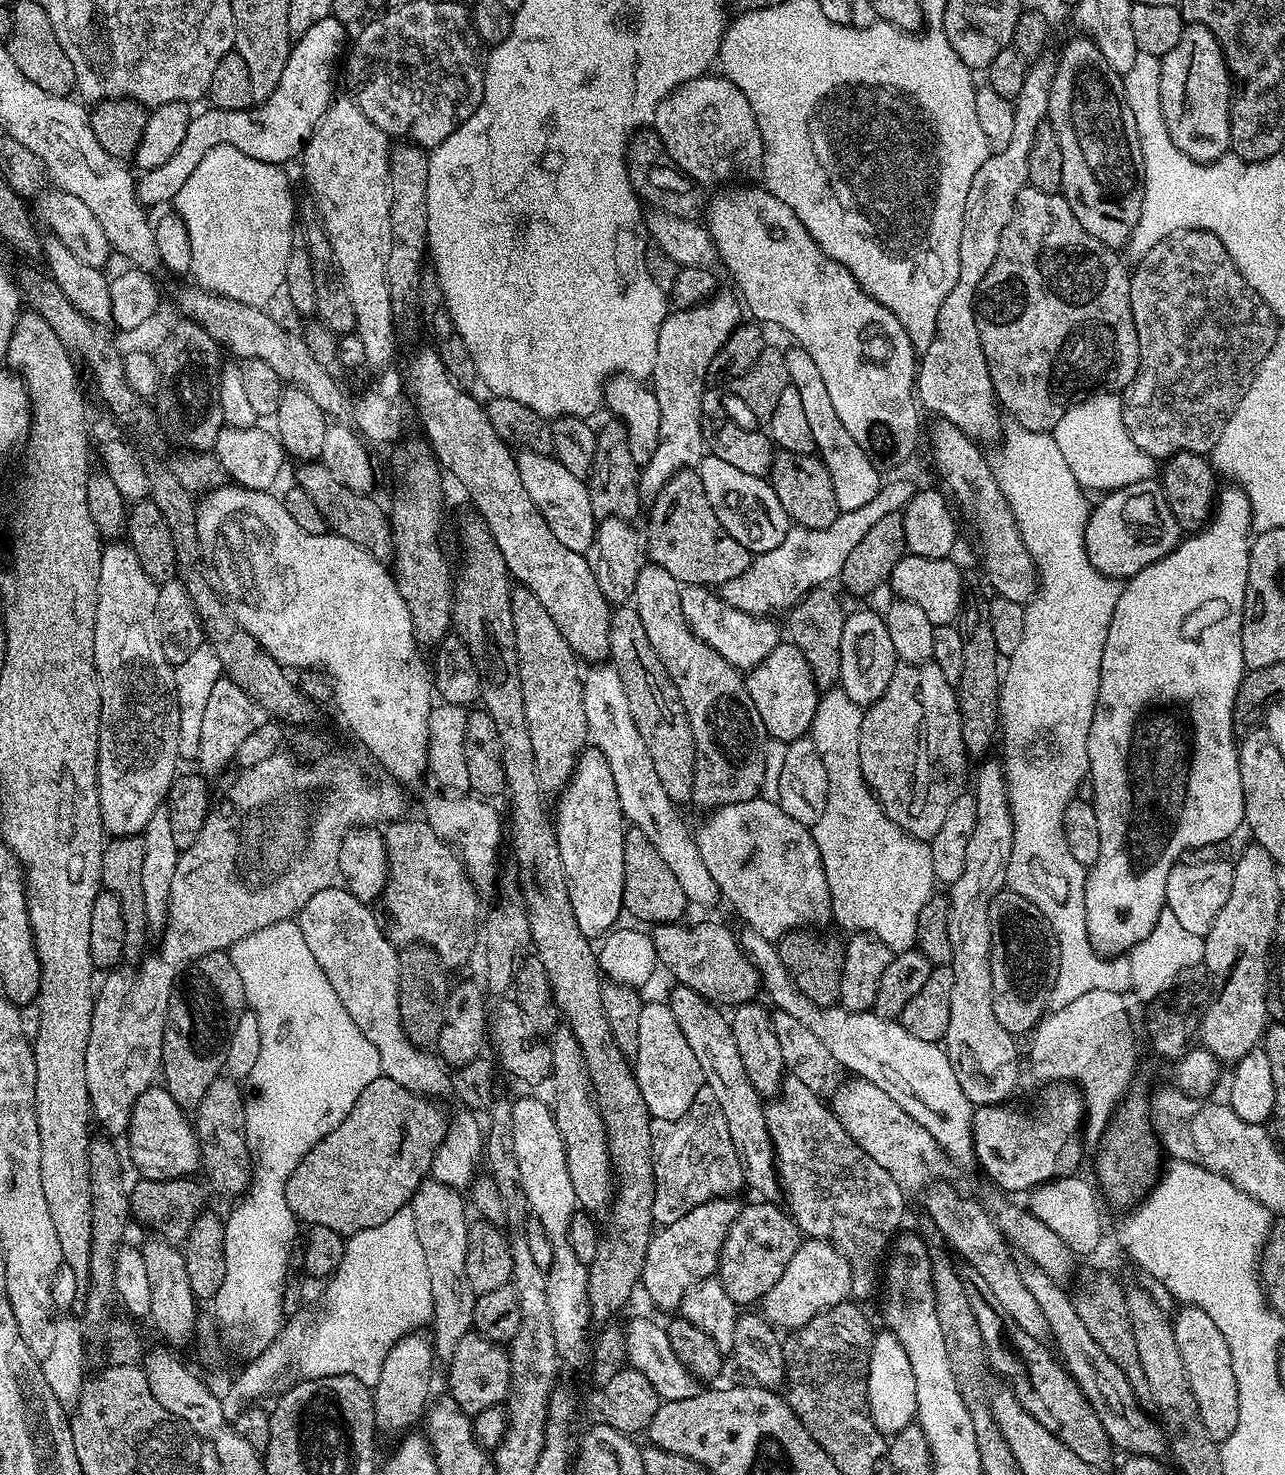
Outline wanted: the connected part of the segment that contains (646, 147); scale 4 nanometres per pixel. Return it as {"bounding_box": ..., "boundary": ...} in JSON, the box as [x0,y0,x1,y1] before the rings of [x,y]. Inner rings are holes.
{"bounding_box":[628,130,706,220],"boundary":[[[640,130],[633,135],[628,146],[628,173],[630,183],[645,205],[657,212],[674,214],[687,220],[696,220],[705,211],[706,196],[695,180],[689,178],[672,163],[660,136],[654,130]]]}

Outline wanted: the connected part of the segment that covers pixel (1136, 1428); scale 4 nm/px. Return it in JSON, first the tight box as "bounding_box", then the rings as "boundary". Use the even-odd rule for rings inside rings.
{"bounding_box":[1020,1262,1166,1457],"boundary":[[[1031,1262],[1025,1263],[1021,1267],[1020,1273],[1022,1274],[1022,1282],[1026,1282],[1026,1290],[1030,1290],[1030,1294],[1034,1294],[1038,1306],[1042,1306],[1042,1315],[1045,1316],[1048,1323],[1048,1336],[1058,1353],[1059,1359],[1062,1361],[1063,1367],[1071,1376],[1072,1381],[1082,1390],[1082,1394],[1090,1402],[1090,1406],[1094,1406],[1094,1414],[1098,1414],[1098,1422],[1102,1422],[1102,1426],[1105,1427],[1106,1434],[1112,1440],[1113,1445],[1119,1451],[1121,1448],[1124,1454],[1163,1457],[1166,1452],[1166,1437],[1163,1427],[1151,1415],[1148,1417],[1144,1413],[1147,1411],[1136,1400],[1130,1382],[1126,1382],[1126,1374],[1122,1374],[1122,1370],[1118,1370],[1118,1366],[1102,1350],[1102,1346],[1098,1346],[1098,1342],[1094,1342],[1094,1338],[1090,1334],[1090,1330],[1086,1330],[1082,1318],[1078,1318],[1073,1297],[1071,1295],[1068,1297],[1060,1289],[1063,1287],[1057,1281],[1051,1280],[1043,1270]]]}

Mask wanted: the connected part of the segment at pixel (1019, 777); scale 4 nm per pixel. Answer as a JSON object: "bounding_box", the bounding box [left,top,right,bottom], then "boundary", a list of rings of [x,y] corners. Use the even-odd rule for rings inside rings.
{"bounding_box":[994,423,1131,1012],"boundary":[[[1013,423],[1011,425],[1012,429],[1005,431],[1002,436],[1002,443],[999,445],[1000,448],[1000,457],[997,460],[994,460],[994,471],[996,474],[996,481],[998,482],[998,486],[1002,486],[1002,494],[1006,494],[1006,502],[1010,506],[1010,510],[1014,514],[1014,518],[1018,522],[1018,530],[1022,534],[1022,538],[1026,542],[1026,550],[1030,550],[1030,558],[1034,558],[1034,562],[1036,563],[1036,571],[1038,573],[1038,591],[1034,597],[1034,599],[1027,605],[1028,615],[1028,625],[1023,627],[1025,631],[1025,637],[1023,644],[1018,646],[1018,650],[1014,650],[1014,654],[1010,657],[1007,657],[1006,660],[1006,667],[1003,669],[1002,672],[1002,683],[1000,685],[1000,728],[1002,729],[1002,744],[1004,740],[1004,756],[1002,755],[1002,763],[1004,765],[1004,777],[1008,780],[1008,801],[1010,802],[1010,814],[1012,815],[1012,821],[1014,822],[1014,842],[1012,843],[1012,849],[1010,850],[1010,862],[1008,863],[1008,878],[1006,881],[1007,887],[1011,889],[1011,891],[1017,892],[1018,894],[1022,894],[1022,898],[1026,898],[1030,902],[1034,902],[1034,906],[1038,906],[1038,910],[1042,910],[1042,914],[1046,918],[1046,922],[1050,922],[1050,926],[1052,927],[1052,934],[1056,938],[1056,953],[1059,954],[1058,958],[1058,974],[1054,978],[1054,990],[1050,990],[1050,1002],[1048,1003],[1048,1012],[1053,1012],[1054,1010],[1062,1010],[1064,1009],[1069,1002],[1075,1002],[1078,997],[1082,994],[1088,993],[1089,990],[1114,990],[1115,992],[1119,992],[1121,994],[1127,993],[1129,989],[1131,989],[1131,978],[1130,978],[1130,966],[1128,965],[1127,959],[1124,958],[1109,958],[1106,956],[1100,955],[1100,953],[1094,950],[1094,946],[1090,942],[1090,934],[1086,930],[1086,882],[1084,881],[1084,877],[1086,875],[1086,868],[1085,865],[1082,865],[1078,862],[1078,858],[1074,858],[1074,854],[1070,850],[1070,846],[1068,845],[1068,835],[1064,832],[1064,815],[1066,814],[1066,810],[1072,804],[1072,801],[1077,799],[1078,793],[1076,792],[1080,788],[1080,783],[1087,781],[1089,779],[1090,773],[1088,770],[1088,734],[1090,732],[1090,722],[1091,713],[1092,713],[1092,699],[1095,695],[1096,690],[1096,664],[1102,664],[1102,658],[1104,657],[1104,647],[1106,646],[1106,636],[1108,631],[1110,630],[1110,618],[1114,618],[1114,610],[1118,606],[1118,598],[1120,597],[1120,590],[1122,587],[1121,581],[1119,579],[1110,577],[1110,576],[1103,576],[1102,573],[1098,571],[1097,568],[1090,562],[1090,558],[1086,554],[1086,546],[1084,545],[1084,531],[1086,530],[1086,522],[1088,521],[1088,513],[1090,511],[1090,500],[1088,504],[1088,500],[1086,497],[1085,489],[1081,488],[1080,484],[1074,478],[1074,474],[1070,474],[1070,466],[1066,466],[1066,458],[1062,458],[1062,450],[1058,450],[1058,442],[1052,436],[1051,432],[1035,432],[1034,430],[1026,430],[1021,424]],[[1060,590],[1066,590],[1066,608],[1052,608],[1054,604],[1056,604],[1056,598],[1058,596],[1052,596],[1052,594],[1060,594]],[[1050,618],[1058,618],[1058,622],[1056,622],[1056,626],[1054,626],[1054,622],[1050,620]]]}

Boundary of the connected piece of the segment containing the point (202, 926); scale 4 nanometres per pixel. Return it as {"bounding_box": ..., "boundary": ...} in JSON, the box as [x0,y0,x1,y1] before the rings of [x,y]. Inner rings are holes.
{"bounding_box":[86,751,405,1133],"boundary":[[[278,751],[270,758],[262,758],[262,762],[243,769],[239,774],[241,776],[229,786],[228,793],[224,796],[224,801],[221,804],[219,801],[209,811],[206,822],[202,826],[202,834],[198,834],[197,840],[194,841],[194,846],[183,849],[176,857],[174,879],[170,881],[168,920],[164,923],[164,927],[159,933],[159,936],[161,935],[160,949],[157,950],[156,956],[145,955],[139,961],[138,967],[140,969],[137,972],[109,971],[105,975],[108,977],[105,978],[101,986],[99,983],[97,992],[95,993],[91,1012],[90,1037],[87,1039],[86,1046],[86,1082],[91,1113],[95,1121],[97,1118],[101,1126],[108,1132],[127,1133],[134,1102],[147,1088],[153,1087],[155,1080],[152,1079],[155,1076],[157,1079],[158,1073],[161,1071],[162,1065],[160,1059],[162,1058],[162,1046],[164,1045],[164,1023],[168,1021],[168,1003],[170,1002],[170,994],[173,988],[176,987],[177,980],[182,975],[182,970],[187,968],[189,964],[199,962],[204,957],[212,955],[213,952],[224,952],[225,950],[231,949],[232,945],[237,944],[242,938],[246,938],[250,934],[254,934],[274,922],[293,919],[300,908],[304,907],[306,902],[310,901],[310,898],[313,898],[314,894],[320,890],[326,890],[334,884],[339,873],[339,850],[342,847],[344,836],[348,832],[352,831],[352,829],[358,829],[361,826],[387,826],[392,821],[399,820],[405,815],[405,789],[391,778],[371,780],[348,756],[329,754],[321,758],[321,760],[305,762],[303,760],[297,760],[291,754]]]}

